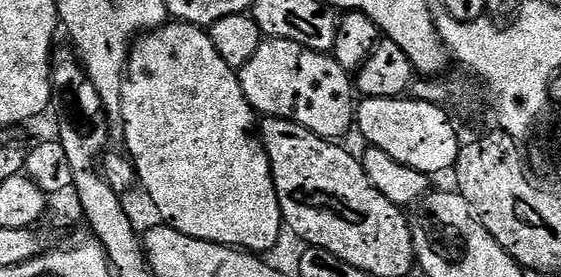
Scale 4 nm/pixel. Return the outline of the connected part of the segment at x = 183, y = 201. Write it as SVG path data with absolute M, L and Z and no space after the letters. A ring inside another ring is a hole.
M171 20L160 26L158 30L142 35L132 45L131 54L127 57L127 72L123 83L122 118L123 138L127 141L125 150L135 164L138 185L147 189L147 194L151 197L156 212L163 217L160 219L164 223L177 228L177 232L185 232L185 236L193 236L197 240L205 240L222 246L233 246L248 252L264 252L263 250L271 250L278 244L279 229L282 231L285 223L273 184L269 156L265 152L258 133L253 129L257 122L256 111L251 109L249 100L241 88L238 73L232 70L229 64L225 64L225 60L221 60L217 48L213 48L213 40L206 29L190 26L187 22Z

